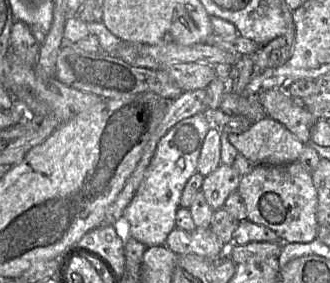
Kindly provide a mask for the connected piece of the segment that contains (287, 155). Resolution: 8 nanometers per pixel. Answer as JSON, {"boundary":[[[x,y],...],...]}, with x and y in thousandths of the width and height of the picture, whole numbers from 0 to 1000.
{"boundary":[[[806,413],[730,477],[661,456],[742,558],[776,583],[845,587],[900,572],[921,509],[842,428]]]}

